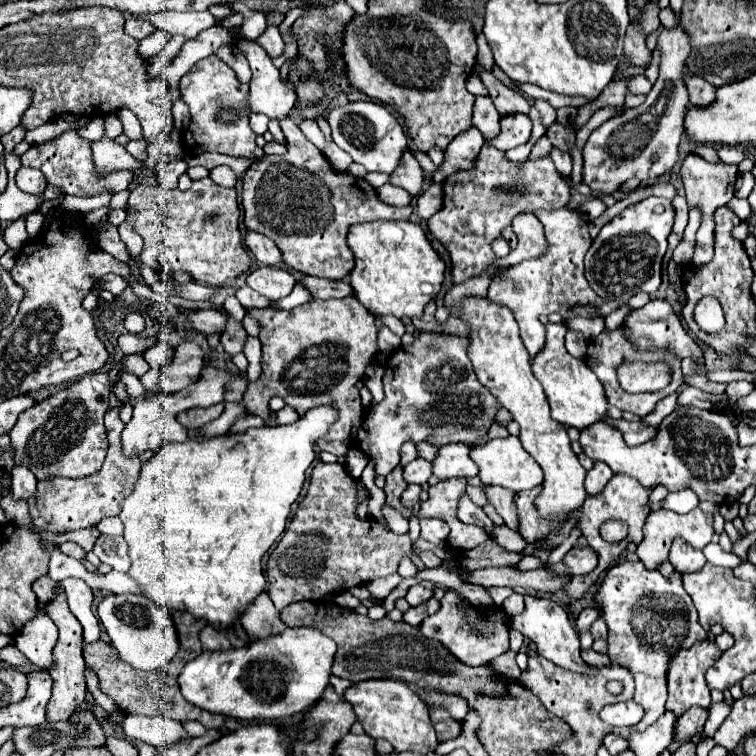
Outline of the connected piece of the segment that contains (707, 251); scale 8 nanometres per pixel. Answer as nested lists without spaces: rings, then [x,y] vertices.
[[[689,154],[681,164],[681,180],[687,192],[687,204],[689,208],[699,208],[701,212],[701,226],[697,230],[697,246],[695,254],[691,258],[691,266],[705,266],[707,260],[713,260],[713,212],[721,206],[725,206],[733,198],[733,186],[737,180],[737,166],[729,166],[723,162],[707,162],[697,154]]]

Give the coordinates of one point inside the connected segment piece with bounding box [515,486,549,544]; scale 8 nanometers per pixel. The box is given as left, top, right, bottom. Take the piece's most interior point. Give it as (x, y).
(531, 527)

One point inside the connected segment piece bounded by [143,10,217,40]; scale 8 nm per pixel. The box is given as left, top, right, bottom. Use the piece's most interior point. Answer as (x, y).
(189, 24)

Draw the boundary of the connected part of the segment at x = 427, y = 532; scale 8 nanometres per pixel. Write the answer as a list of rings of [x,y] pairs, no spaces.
[[[421,518],[421,538],[433,544],[441,544],[449,536],[449,526],[439,518]]]

